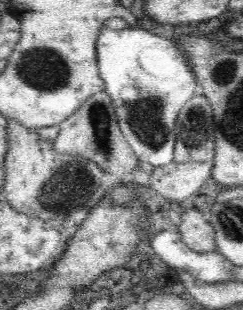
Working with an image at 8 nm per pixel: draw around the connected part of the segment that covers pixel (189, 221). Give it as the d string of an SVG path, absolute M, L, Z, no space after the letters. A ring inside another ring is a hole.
M198 209L181 213L181 222L176 229L181 240L196 253L216 251L216 236L212 224Z

